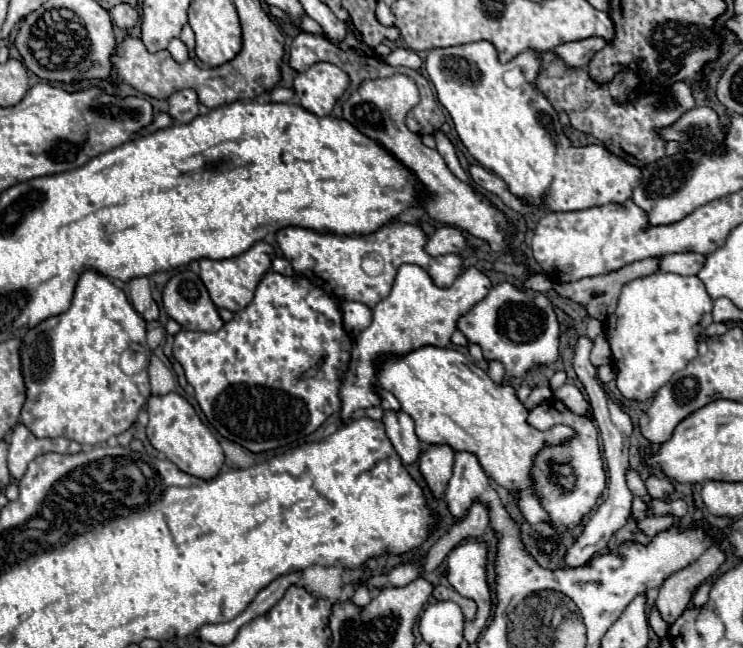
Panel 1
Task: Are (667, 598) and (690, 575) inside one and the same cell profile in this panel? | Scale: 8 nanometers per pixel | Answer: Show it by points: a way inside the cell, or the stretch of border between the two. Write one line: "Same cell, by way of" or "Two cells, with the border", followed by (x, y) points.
Same cell, by way of (678, 587)

